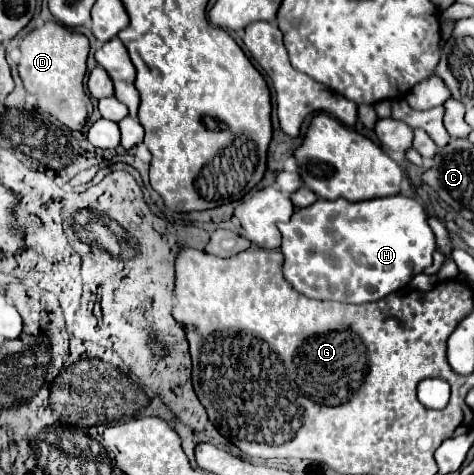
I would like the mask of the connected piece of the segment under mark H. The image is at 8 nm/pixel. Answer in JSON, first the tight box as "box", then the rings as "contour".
{"box":[278,195,436,303],"contour":[[[394,195],[394,197],[378,197],[378,199],[368,199],[368,201],[346,201],[346,199],[336,199],[336,201],[326,201],[326,199],[318,199],[316,203],[312,203],[310,207],[298,209],[290,221],[286,223],[278,223],[278,229],[282,233],[282,243],[280,243],[280,253],[284,257],[282,261],[282,275],[284,279],[290,283],[290,287],[306,297],[318,299],[318,301],[342,301],[342,303],[368,303],[368,301],[378,301],[394,291],[398,291],[400,287],[404,287],[414,275],[422,273],[422,269],[426,269],[432,263],[432,253],[436,251],[436,237],[434,231],[428,225],[428,217],[422,209],[422,205],[418,201],[414,201],[412,197],[406,195]]]}

